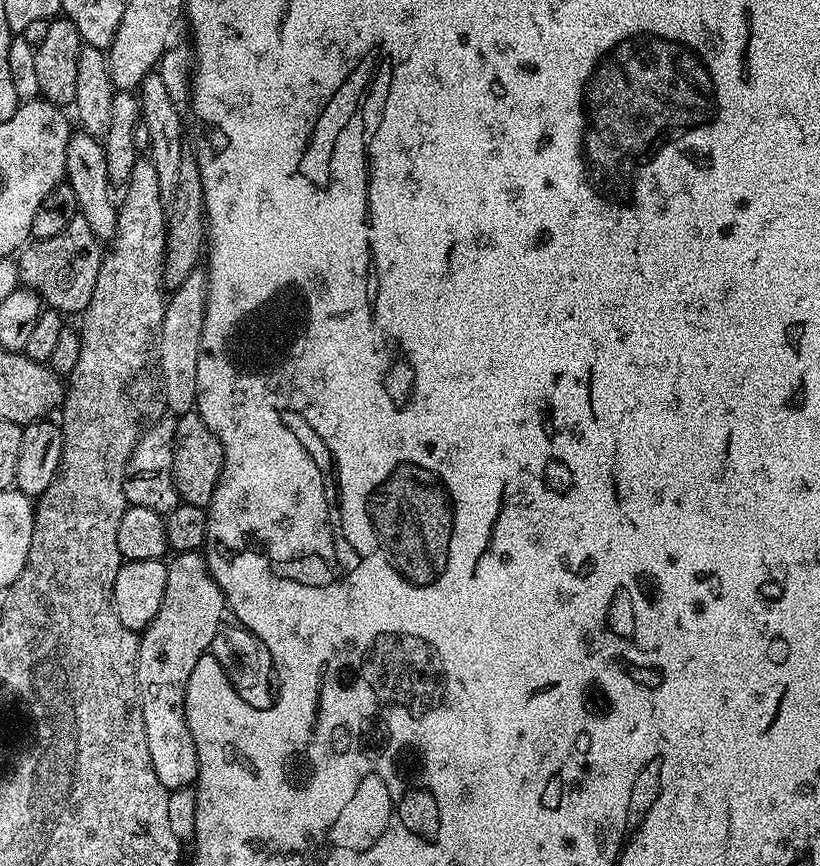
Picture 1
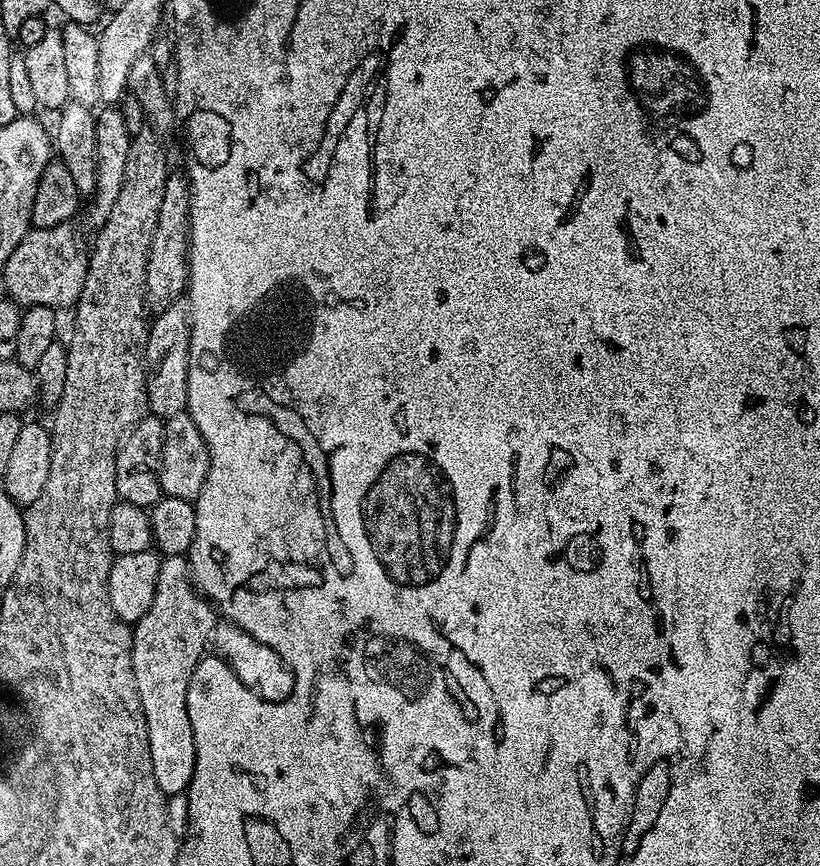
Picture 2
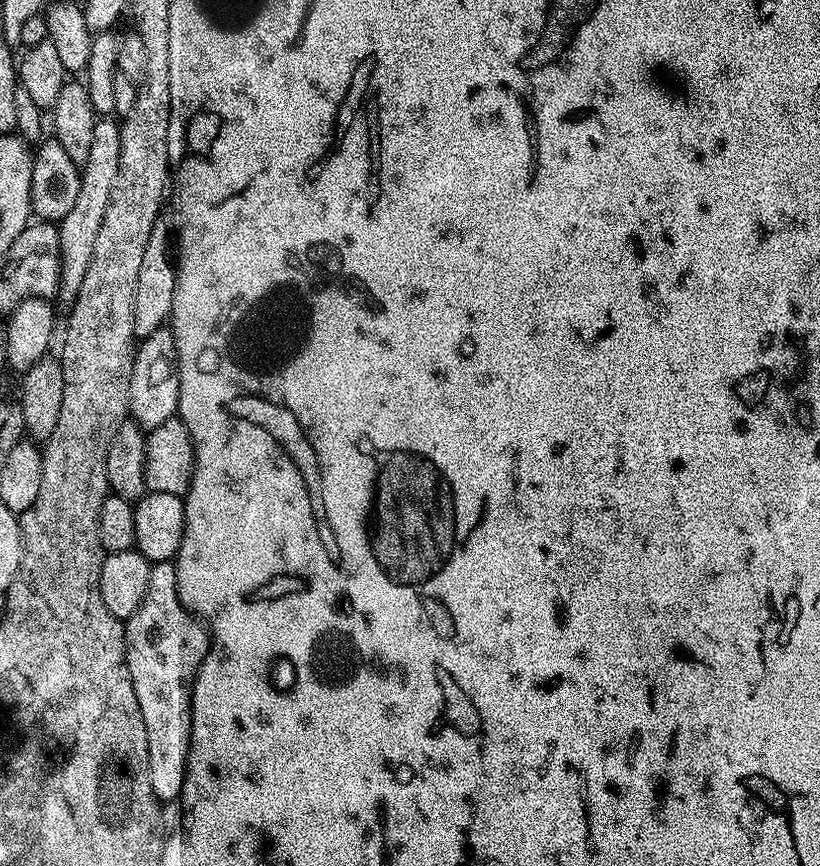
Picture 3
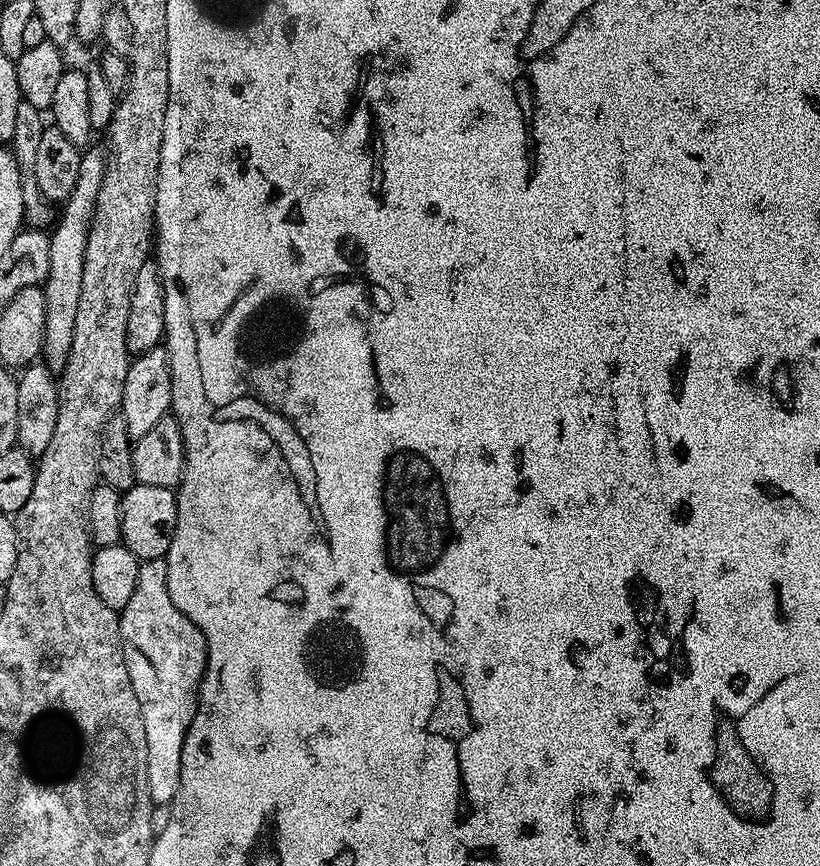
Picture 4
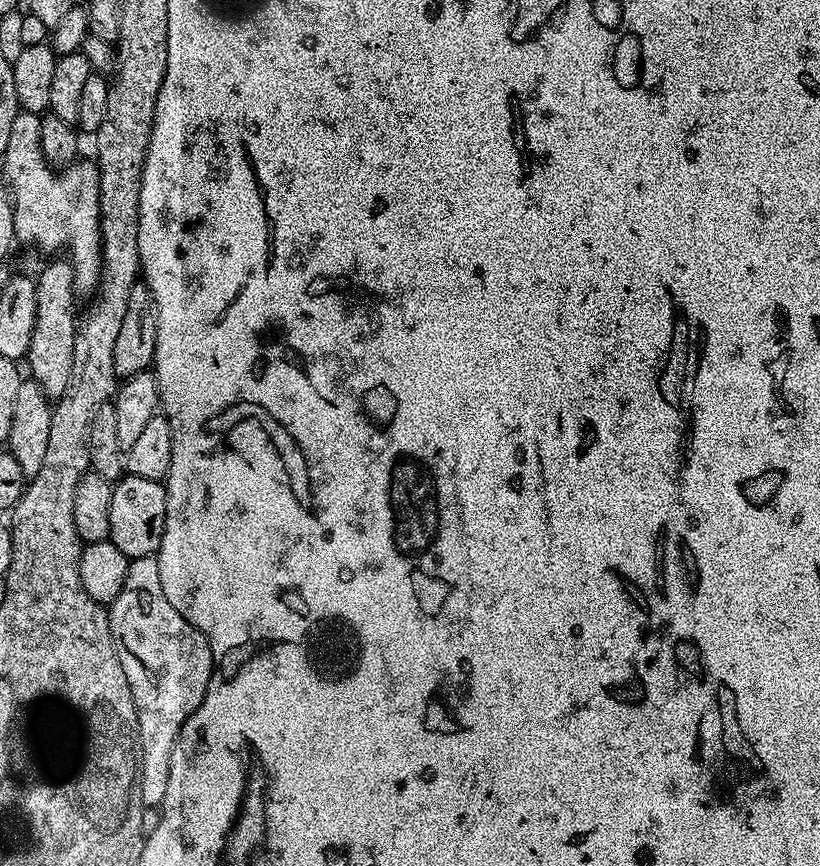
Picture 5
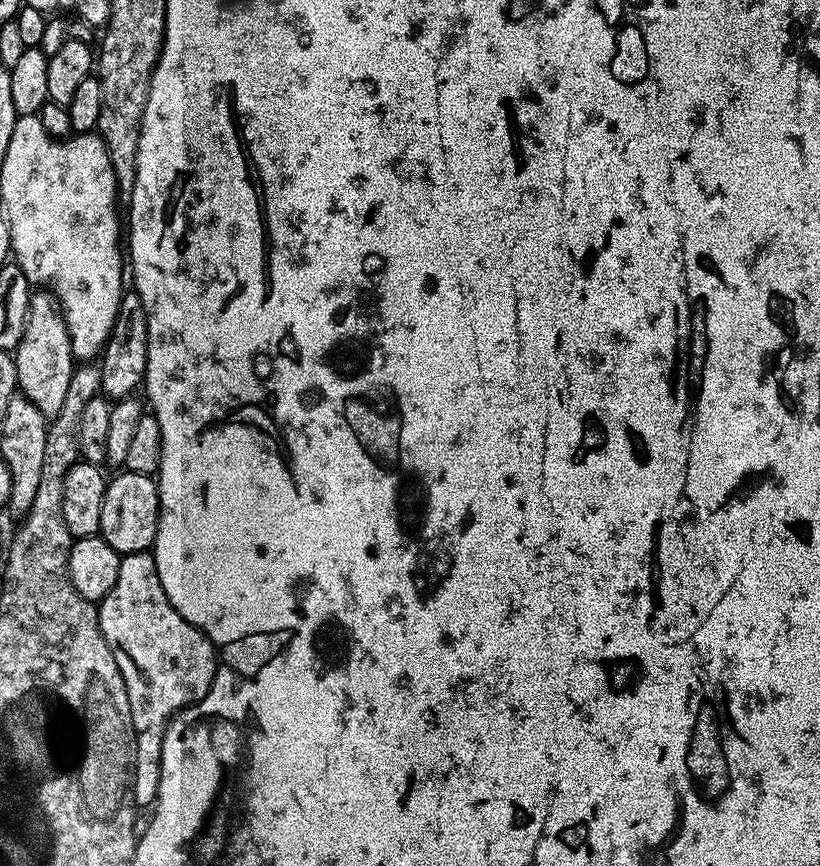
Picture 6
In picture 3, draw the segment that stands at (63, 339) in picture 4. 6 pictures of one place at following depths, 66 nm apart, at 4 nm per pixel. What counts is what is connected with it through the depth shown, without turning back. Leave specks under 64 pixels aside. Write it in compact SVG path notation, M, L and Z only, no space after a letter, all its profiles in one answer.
M97 119L90 142L90 158L82 166L78 199L70 214L58 222L60 230L60 290L58 300L71 306L78 298L78 286L86 278L86 266L90 266L90 254L94 254L94 241L102 218L106 218L106 206L110 206L110 190L114 190L114 178L118 178L118 158L122 158L122 134L115 119Z

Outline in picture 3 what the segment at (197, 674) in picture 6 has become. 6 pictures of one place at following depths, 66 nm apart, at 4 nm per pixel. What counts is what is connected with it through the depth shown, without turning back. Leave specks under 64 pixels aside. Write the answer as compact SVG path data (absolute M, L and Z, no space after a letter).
M171 560L152 564L146 598L124 630L128 647L128 669L146 722L150 786L161 802L179 800L188 769L188 747L192 741L192 686L196 671L206 658L210 633L178 598L176 566Z

